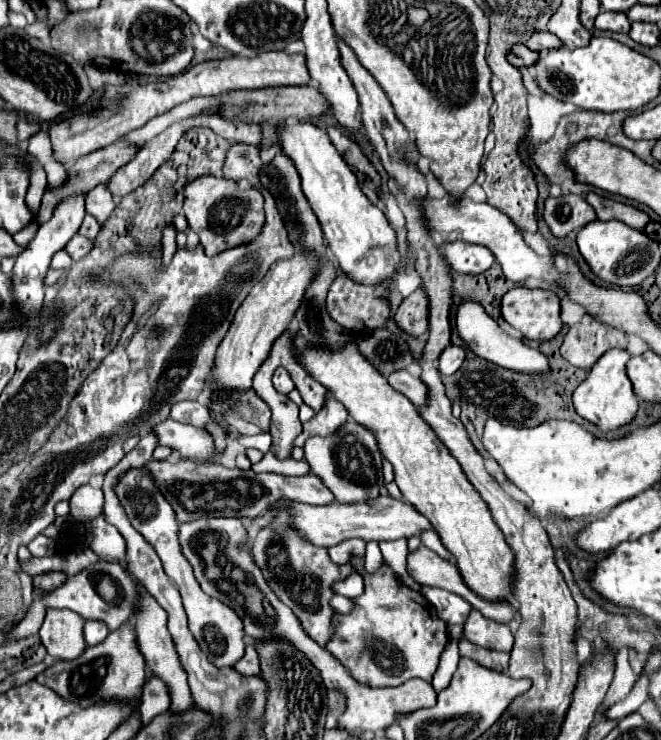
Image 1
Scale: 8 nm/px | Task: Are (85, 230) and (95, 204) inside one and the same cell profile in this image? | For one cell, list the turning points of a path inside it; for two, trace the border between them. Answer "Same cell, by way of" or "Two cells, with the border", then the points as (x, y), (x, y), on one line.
Two cells, with the border (87, 213), (91, 214), (98, 221), (98, 224), (100, 224), (101, 227)

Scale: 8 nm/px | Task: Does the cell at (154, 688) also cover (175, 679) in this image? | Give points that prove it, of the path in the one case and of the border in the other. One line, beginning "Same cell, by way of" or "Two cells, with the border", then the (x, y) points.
Two cells, with the border (150, 673), (154, 673), (158, 678), (160, 678), (160, 680), (162, 680), (162, 682), (166, 683), (170, 695), (170, 705), (168, 711)

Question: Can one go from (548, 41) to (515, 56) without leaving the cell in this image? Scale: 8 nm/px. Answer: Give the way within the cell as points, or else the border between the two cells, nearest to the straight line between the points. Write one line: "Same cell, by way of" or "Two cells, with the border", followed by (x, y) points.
Two cells, with the border (525, 45), (530, 50), (542, 54)

